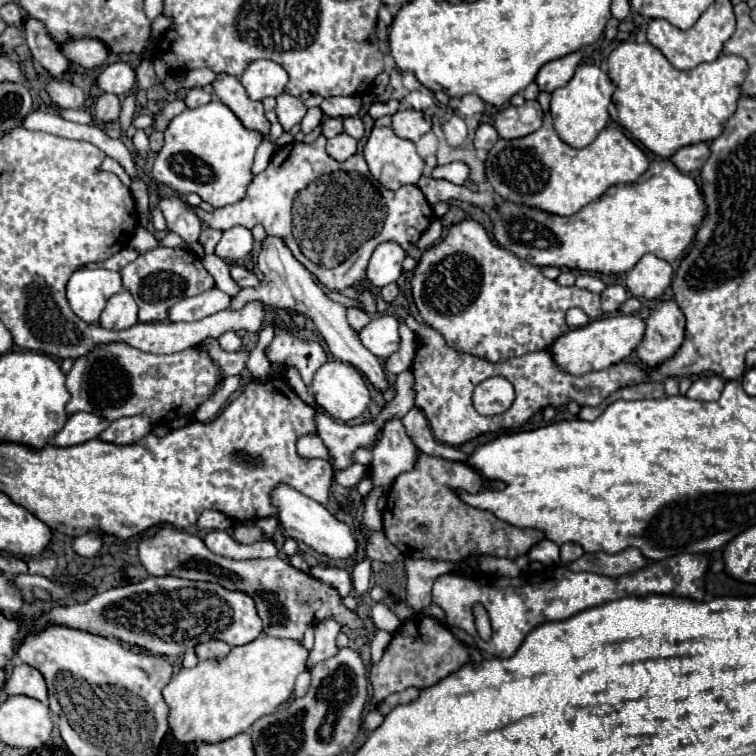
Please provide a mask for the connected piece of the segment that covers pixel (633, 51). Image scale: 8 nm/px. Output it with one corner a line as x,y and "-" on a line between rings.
622,42
608,56
608,76
616,86
608,108
610,118
648,150
670,158
682,146
708,142
720,136
726,120
736,112
746,72
746,60
734,54
720,54
714,62
704,62
682,72
650,42

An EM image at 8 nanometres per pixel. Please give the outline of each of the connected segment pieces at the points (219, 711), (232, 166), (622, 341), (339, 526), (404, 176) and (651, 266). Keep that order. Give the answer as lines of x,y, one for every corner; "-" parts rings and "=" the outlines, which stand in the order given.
260,636
250,644
232,648
232,652
220,662
200,660
190,670
182,668
162,690
170,708
168,724
172,736
182,744
218,744
236,734
248,732
258,718
272,714
290,698
296,676
306,670
306,656
308,650
292,640
=
212,100
204,106
194,108
194,110
184,110
182,114
178,114
176,118
170,120
168,128
164,130
164,146
154,160
152,174
154,174
156,182
170,186
184,196
198,194
210,206
224,208
224,206
234,204
234,202
244,198
246,186
252,180
250,168
252,168
252,162
254,162
254,152
260,146
260,142
262,142
260,132
246,130
242,126
242,122
234,116
234,112
226,104
222,104
220,100
=
626,314
604,316
600,320
592,320
586,326
574,328
574,330
558,336
558,340
554,340
554,344
548,348
548,352
550,352
550,356
554,356
554,362
560,366
562,372
572,374
572,376
582,376
592,370
604,370
604,368
628,358
632,354
632,350
638,346
638,342
642,340
644,330
646,330
646,324
638,316
626,316
=
278,484
272,492
272,502
274,506
278,506
278,514
276,518
280,520
282,528
286,530
286,534
294,540
300,540
304,544
308,544
310,548
314,548
316,552
332,558
332,560
348,560
356,554
358,550
358,540
354,538
350,526
342,520
338,520
332,512
326,510
326,506
310,500
308,496
300,494
298,490
286,486
286,484
=
374,128
366,146
364,158
370,168
370,174
388,190
396,190
404,184
418,184
420,176
424,174
424,160
418,156
414,142
398,138
392,128
=
646,254
640,262
628,272
626,286
636,298
658,298
672,282
672,266
666,260
656,258
654,254

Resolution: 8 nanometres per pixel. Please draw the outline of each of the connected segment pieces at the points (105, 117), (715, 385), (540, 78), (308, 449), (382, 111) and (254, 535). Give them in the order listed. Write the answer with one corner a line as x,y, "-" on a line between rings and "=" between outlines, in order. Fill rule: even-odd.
102,94
94,106
98,122
116,122
120,116
120,98
116,94
=
708,374
708,376
696,378
690,390
686,392
686,396
694,400
718,400
722,390
724,390
724,380
720,376
=
572,52
568,56
544,64
536,76
536,84
540,86
540,90
554,92
574,76
574,70
580,64
580,60
582,60
582,52
=
302,436
298,440
298,454
302,458
326,458
326,460
330,460
328,450
324,448
324,444
318,436
=
398,100
374,102
374,104
370,106
368,114
370,114
374,120
378,120
378,118
382,118
382,116
388,116
388,114
394,114
394,112
398,112
398,108
400,108
400,102
398,102
=
234,526
234,538
242,544
250,544
250,542
256,542
262,538
262,532
254,526

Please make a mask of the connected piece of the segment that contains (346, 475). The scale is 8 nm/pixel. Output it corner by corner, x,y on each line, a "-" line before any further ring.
354,464
354,466
350,466
350,468
342,470
342,472
336,472
334,478
336,478
336,482
340,486
352,490
352,488
356,488
362,482
364,476
366,476
366,468
362,464

